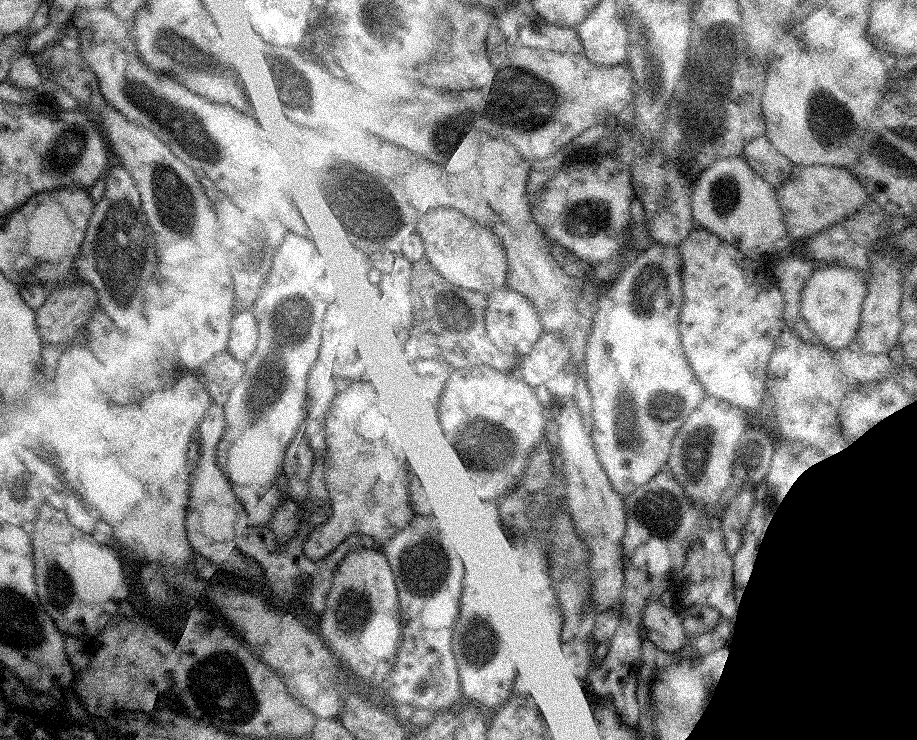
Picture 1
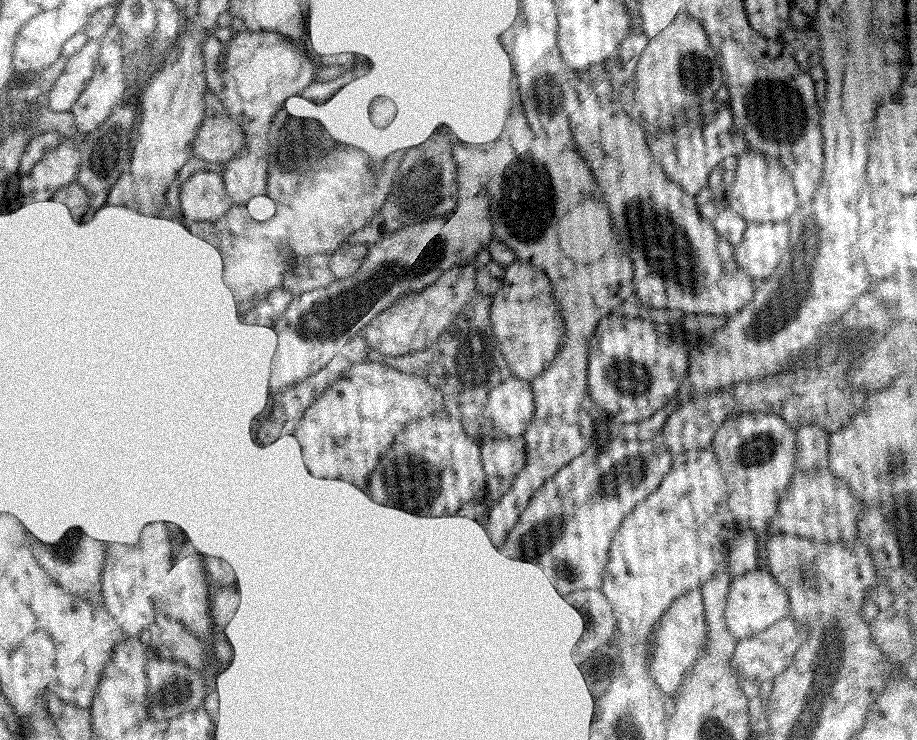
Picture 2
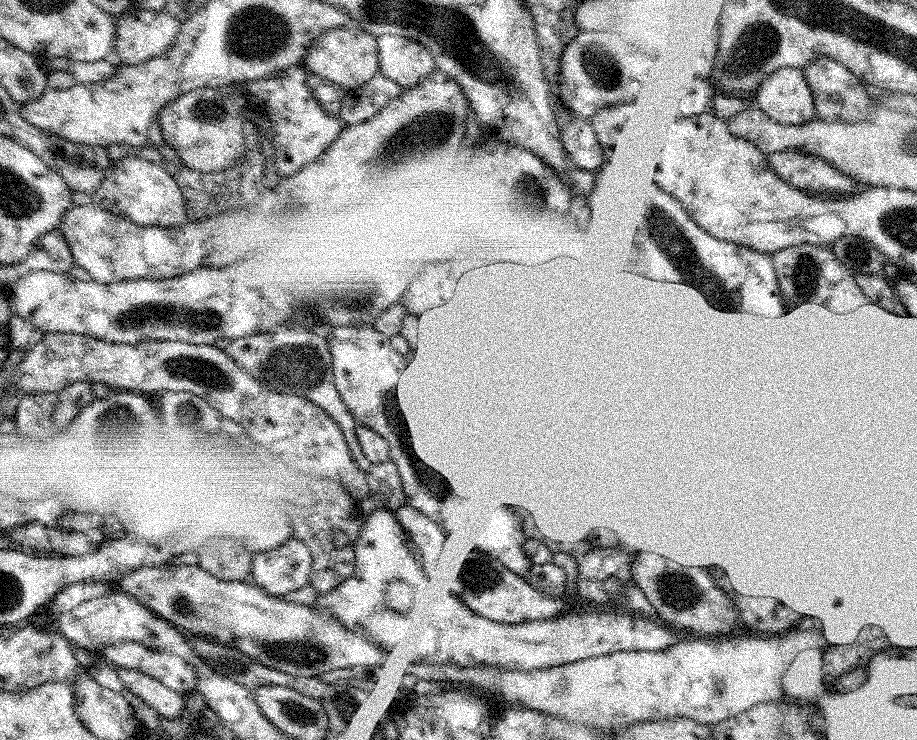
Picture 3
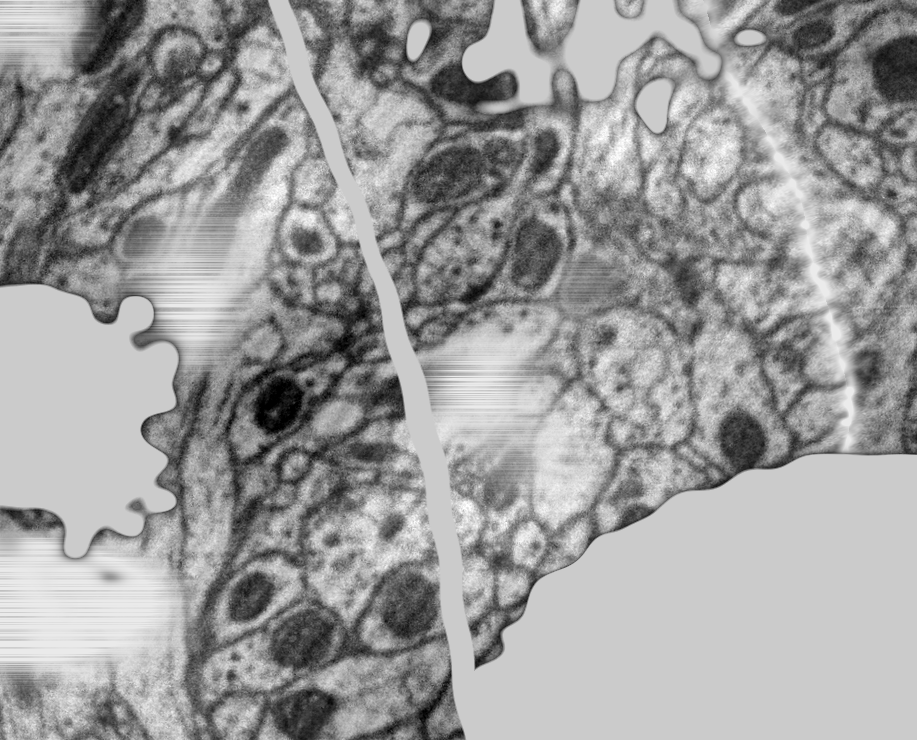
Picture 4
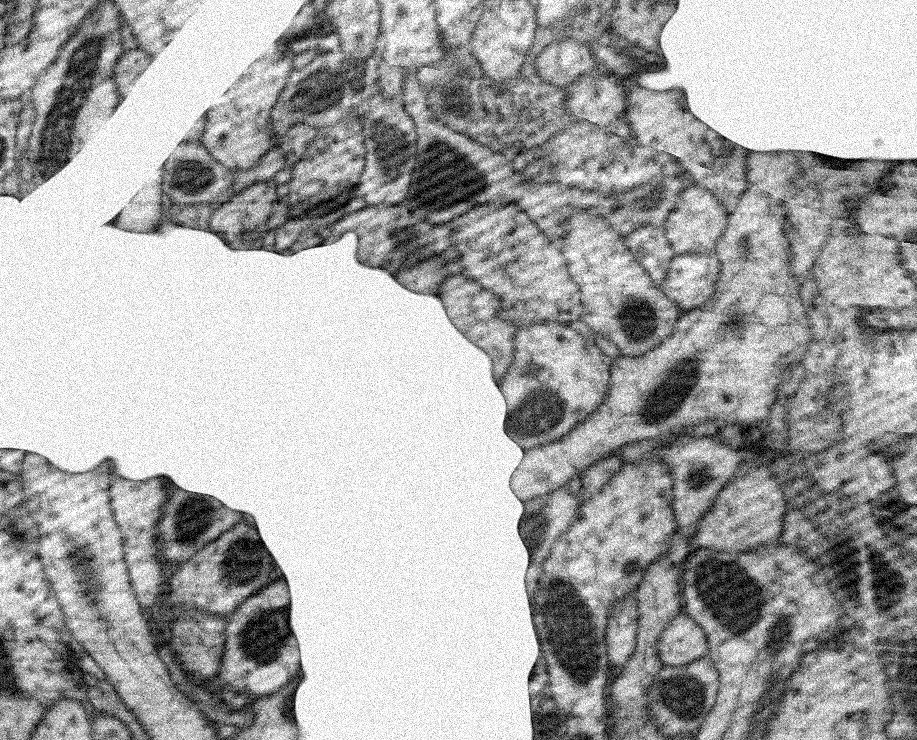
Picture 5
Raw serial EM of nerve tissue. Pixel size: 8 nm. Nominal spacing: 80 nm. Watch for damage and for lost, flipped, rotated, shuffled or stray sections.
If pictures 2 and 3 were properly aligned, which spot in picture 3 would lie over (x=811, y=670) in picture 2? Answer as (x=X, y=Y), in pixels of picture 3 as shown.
(x=852, y=38)

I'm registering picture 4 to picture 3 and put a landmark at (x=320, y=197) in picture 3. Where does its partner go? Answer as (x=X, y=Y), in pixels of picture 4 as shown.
(x=700, y=313)

